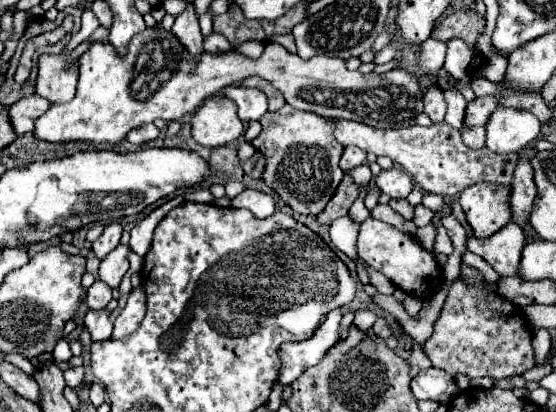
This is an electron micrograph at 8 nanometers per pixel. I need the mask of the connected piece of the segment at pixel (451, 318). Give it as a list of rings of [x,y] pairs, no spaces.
[[[458,278],[458,288],[450,288],[440,318],[434,322],[434,332],[424,344],[424,354],[430,358],[434,368],[442,368],[448,374],[466,374],[470,378],[510,378],[534,368],[532,332],[526,326],[522,310],[498,294],[490,294],[480,286],[468,286]]]

